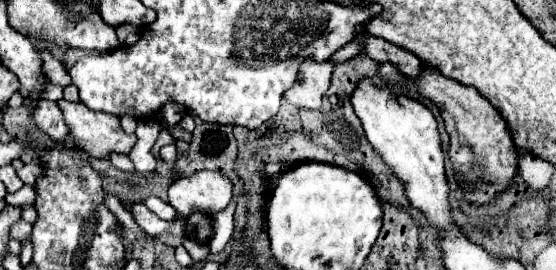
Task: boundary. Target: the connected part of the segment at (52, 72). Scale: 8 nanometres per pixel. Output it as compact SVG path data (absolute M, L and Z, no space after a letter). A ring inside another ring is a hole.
M42 50L40 56L42 56L44 66L46 66L44 72L50 76L50 82L52 82L52 84L56 84L56 86L60 86L60 88L66 88L66 86L72 84L72 78L70 78L68 70L64 70L64 66L62 66L48 50Z

